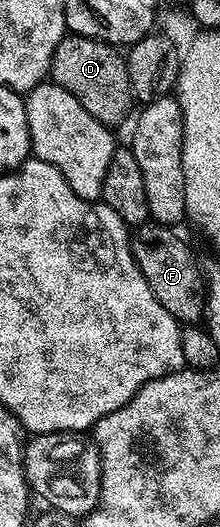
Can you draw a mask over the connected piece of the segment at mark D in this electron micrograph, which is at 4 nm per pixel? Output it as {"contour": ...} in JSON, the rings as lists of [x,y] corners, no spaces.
{"contour":[[[64,35],[61,43],[57,43],[57,51],[53,51],[49,77],[54,84],[75,96],[77,103],[105,126],[116,127],[127,116],[132,116],[133,98],[127,62],[124,54],[106,41],[99,41],[96,37]]]}

